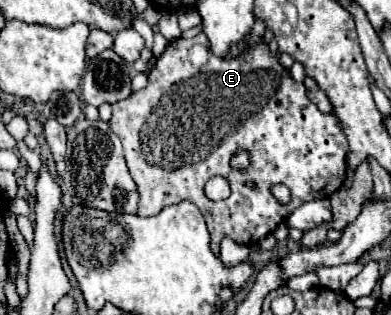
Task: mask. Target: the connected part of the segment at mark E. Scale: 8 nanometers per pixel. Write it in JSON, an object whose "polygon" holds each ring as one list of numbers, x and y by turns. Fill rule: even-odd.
{"polygon":[[199,34,189,40,179,38,169,42,167,50,161,54,161,58,157,58,153,70,149,72,147,86,113,106,113,118,109,126,123,142,129,174,141,194,137,214,153,216,181,200,193,202,207,220,211,246,219,256,219,244,223,238,253,246,271,234,277,224,285,222,291,210,303,202,329,198,333,192,337,192,343,186,347,174,349,144,335,114,321,114,321,110,317,110,317,106,307,98,305,86,297,84,289,76,289,70,277,62,263,40,253,50,245,48,241,58,217,58,207,54,205,64,201,66,195,66,189,60,189,50,193,46,209,48,209,40,205,34],[239,150,245,150,251,160,249,168,245,170,233,168,229,162],[213,176,223,176,229,182,229,198,213,202,205,196,203,186],[247,180,255,182,253,190,243,186],[273,184,285,184,291,190,289,204,283,206,273,198,269,190]]}

